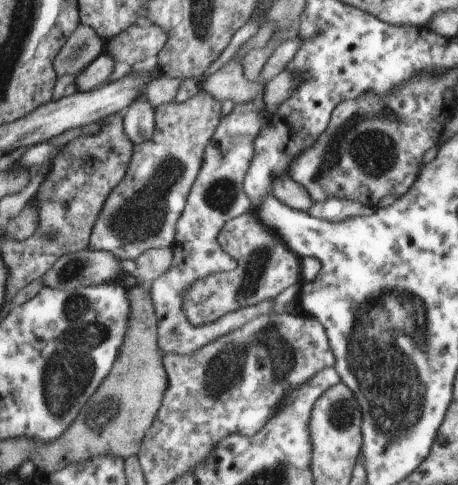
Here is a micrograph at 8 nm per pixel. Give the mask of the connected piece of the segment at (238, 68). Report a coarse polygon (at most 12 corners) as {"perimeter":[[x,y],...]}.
{"perimeter":[[239,59],[200,84],[233,104],[261,98],[263,85],[243,78]]}

